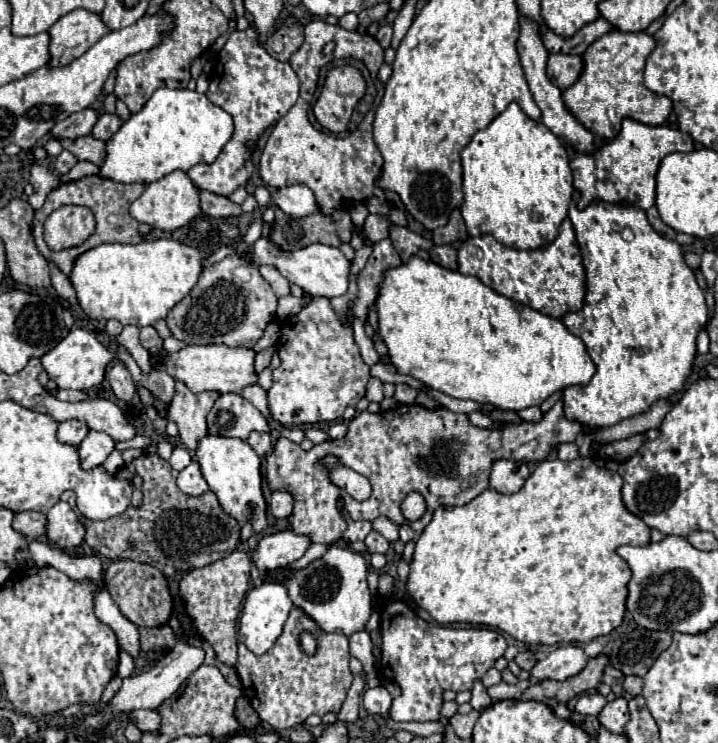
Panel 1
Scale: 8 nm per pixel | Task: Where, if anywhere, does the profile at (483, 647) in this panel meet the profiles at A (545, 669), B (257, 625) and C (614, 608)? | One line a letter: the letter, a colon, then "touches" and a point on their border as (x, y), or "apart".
A: apart
B: apart
C: touches (465, 625)

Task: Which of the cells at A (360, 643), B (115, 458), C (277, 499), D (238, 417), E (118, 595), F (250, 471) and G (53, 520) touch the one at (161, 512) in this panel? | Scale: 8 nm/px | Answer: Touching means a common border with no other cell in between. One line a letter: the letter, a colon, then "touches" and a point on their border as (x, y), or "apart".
A: apart
B: touches (120, 468)
C: apart
D: apart
E: touches (144, 563)
F: touches (222, 508)
G: touches (83, 524)

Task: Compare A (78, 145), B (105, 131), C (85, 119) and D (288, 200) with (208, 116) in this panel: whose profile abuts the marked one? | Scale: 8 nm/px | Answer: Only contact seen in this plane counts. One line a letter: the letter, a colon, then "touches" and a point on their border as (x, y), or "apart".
A: touches (104, 154)
B: touches (114, 132)
C: apart
D: apart

